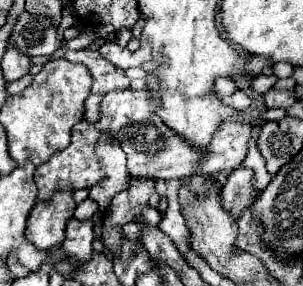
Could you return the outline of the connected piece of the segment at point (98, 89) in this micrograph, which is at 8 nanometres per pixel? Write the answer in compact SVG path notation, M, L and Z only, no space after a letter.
M66 51L64 57L70 63L82 63L88 67L88 71L92 73L94 85L92 85L92 93L96 95L106 95L114 89L126 89L130 87L130 79L124 75L122 69L118 69L114 63L106 61L98 51Z

